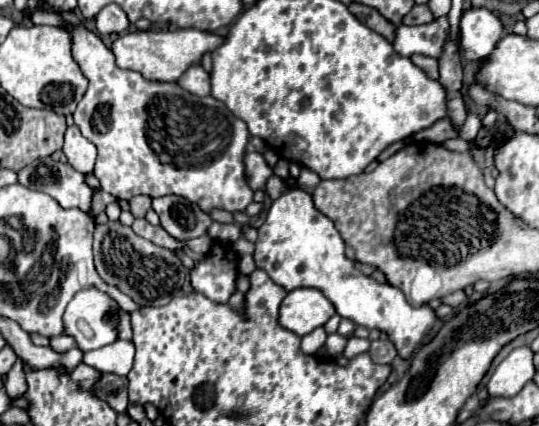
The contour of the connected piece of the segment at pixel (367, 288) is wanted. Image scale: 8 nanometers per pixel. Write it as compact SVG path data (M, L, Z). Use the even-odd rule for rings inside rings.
M285 189L271 203L265 222L257 233L259 237L255 241L253 255L257 269L263 269L269 279L287 291L297 287L319 289L335 305L335 311L341 317L367 329L385 331L403 359L411 357L411 353L425 339L429 327L437 321L431 307L411 307L405 295L393 285L361 275L353 267L353 261L345 257L345 245L339 231L325 215L321 215L321 211L317 211L311 195L305 189Z

